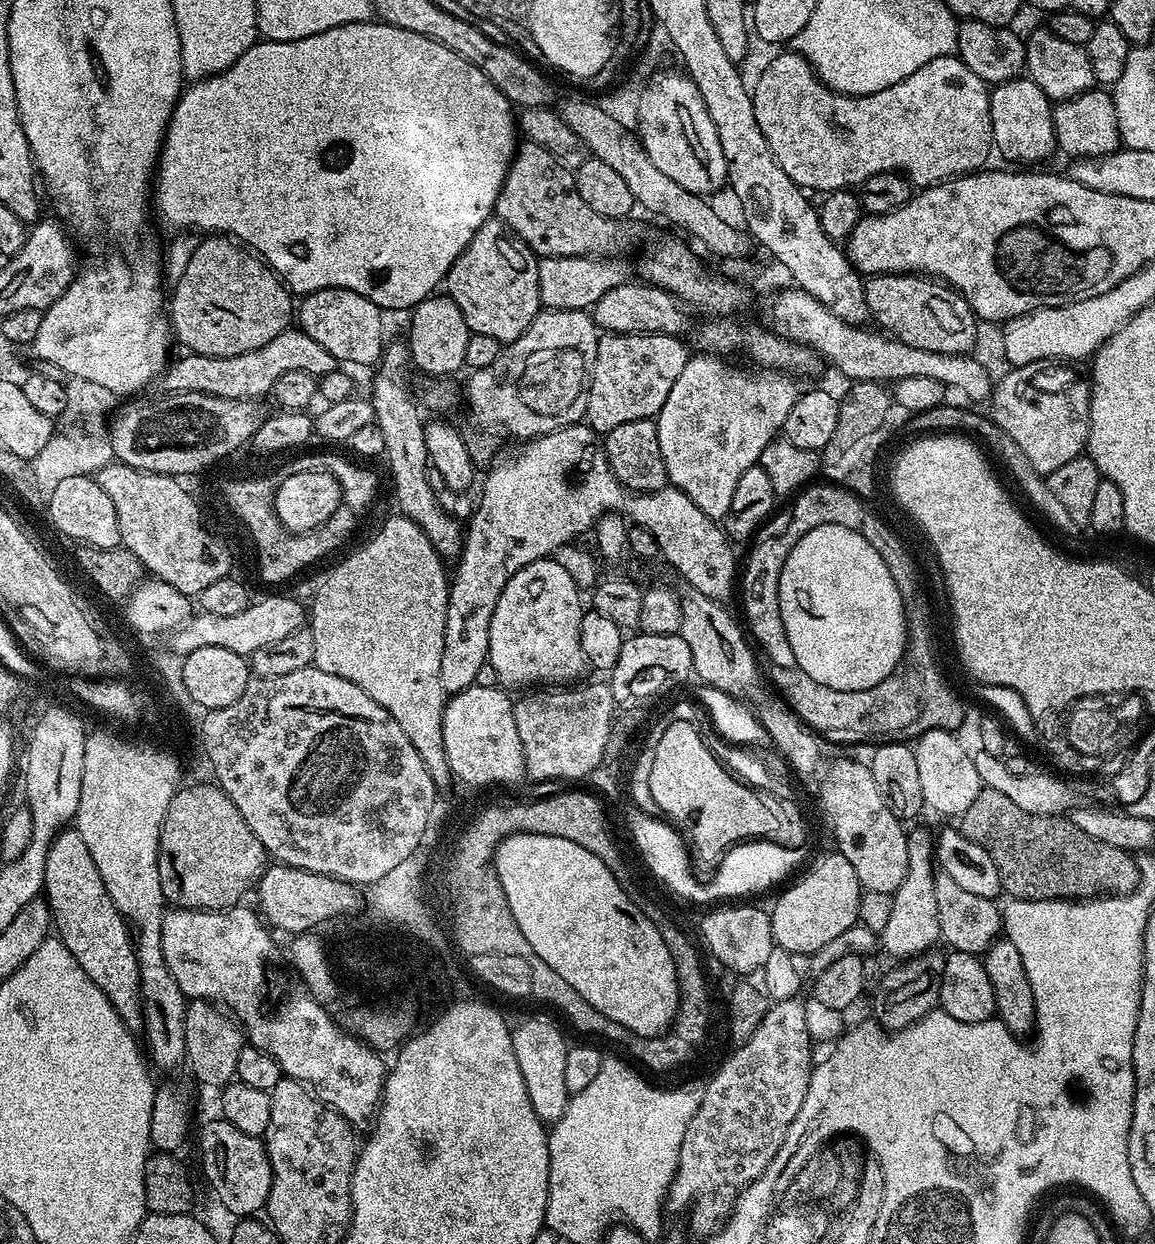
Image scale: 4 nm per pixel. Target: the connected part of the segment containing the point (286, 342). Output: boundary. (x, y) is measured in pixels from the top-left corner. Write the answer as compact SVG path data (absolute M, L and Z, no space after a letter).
M290 326L278 334L278 338L270 338L266 346L258 346L258 350L250 350L246 354L234 354L230 358L184 354L181 360L173 359L162 373L163 391L168 394L197 392L231 400L256 400L260 396L267 397L273 388L273 381L288 371L304 371L319 378L337 371L337 368L338 361L330 350L318 346L318 342L314 342L310 334L301 332L299 327Z

